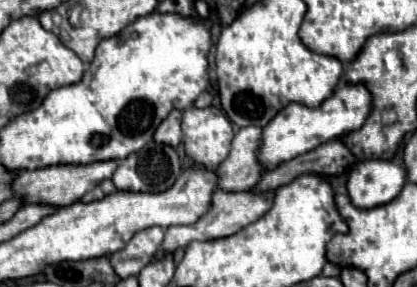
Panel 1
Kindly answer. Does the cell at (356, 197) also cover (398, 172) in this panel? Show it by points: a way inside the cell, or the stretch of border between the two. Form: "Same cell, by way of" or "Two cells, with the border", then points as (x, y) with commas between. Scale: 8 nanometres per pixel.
Same cell, by way of (362, 203), (377, 184)

